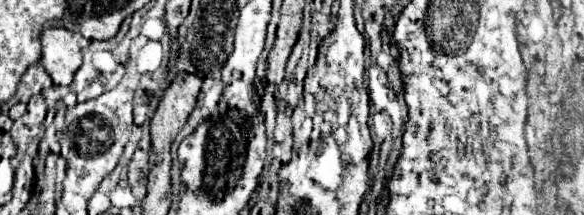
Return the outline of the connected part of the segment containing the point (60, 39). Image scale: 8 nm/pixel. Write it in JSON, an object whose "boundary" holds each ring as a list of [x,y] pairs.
{"boundary":[[[47,29],[41,35],[41,65],[57,85],[69,85],[81,67],[81,35],[67,29]]]}

